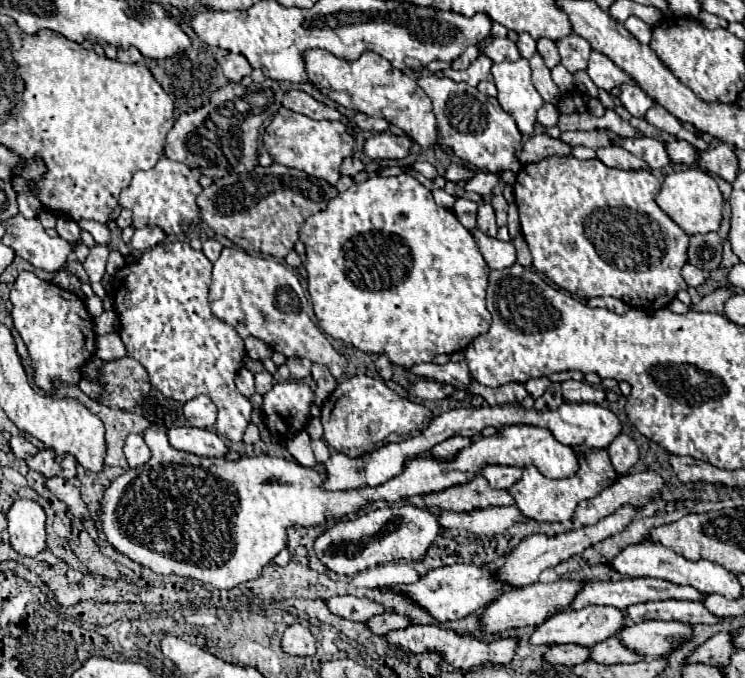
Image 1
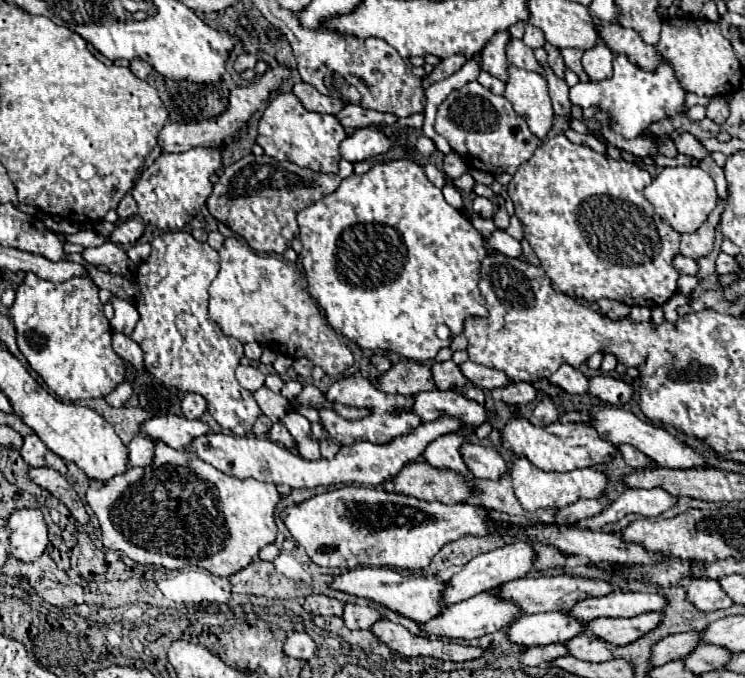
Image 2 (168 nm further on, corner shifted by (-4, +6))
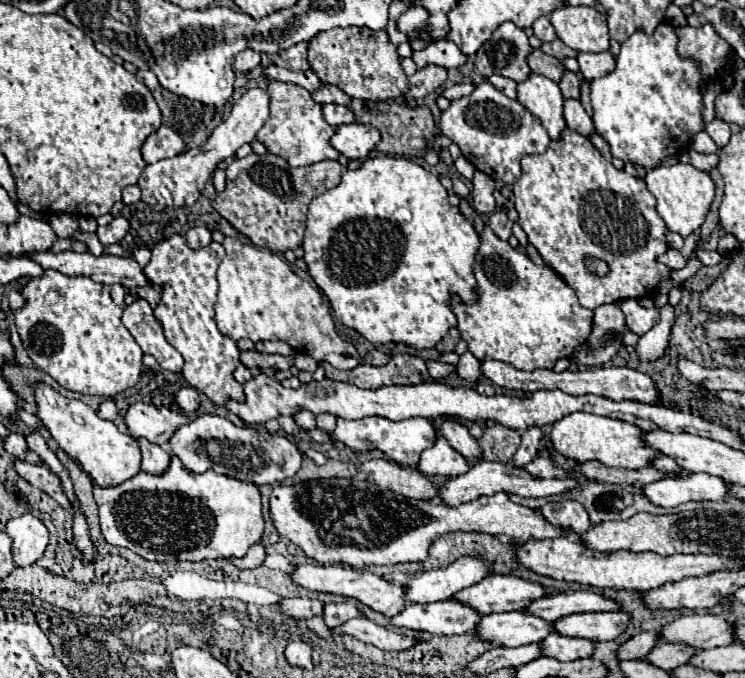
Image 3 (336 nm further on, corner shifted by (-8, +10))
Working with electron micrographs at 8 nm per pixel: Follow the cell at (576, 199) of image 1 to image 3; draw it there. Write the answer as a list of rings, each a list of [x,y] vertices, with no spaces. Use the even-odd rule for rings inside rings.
[[[565,128],[563,136],[549,144],[549,148],[539,156],[525,156],[521,160],[523,174],[513,184],[515,208],[519,212],[519,224],[525,230],[529,242],[539,250],[545,264],[555,270],[569,288],[575,290],[583,308],[595,310],[601,304],[619,302],[625,298],[639,300],[645,296],[655,296],[659,284],[669,278],[671,268],[659,262],[659,256],[669,250],[667,226],[655,210],[655,198],[645,188],[645,180],[615,168],[601,152],[575,130]],[[585,258],[599,258],[607,262],[609,272],[605,276],[595,276],[589,272]]]

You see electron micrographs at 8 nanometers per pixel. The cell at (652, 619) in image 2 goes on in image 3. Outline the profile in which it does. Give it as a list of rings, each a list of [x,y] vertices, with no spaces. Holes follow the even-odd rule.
[[[595,612],[595,614],[575,614],[565,616],[555,622],[555,632],[563,636],[597,640],[615,640],[623,634],[631,616],[627,612]]]

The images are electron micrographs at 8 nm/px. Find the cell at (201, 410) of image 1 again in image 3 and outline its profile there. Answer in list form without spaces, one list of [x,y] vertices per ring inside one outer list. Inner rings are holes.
[[[181,388],[177,394],[175,394],[175,402],[179,404],[179,408],[183,412],[189,412],[193,414],[197,408],[199,408],[199,392],[195,388]]]

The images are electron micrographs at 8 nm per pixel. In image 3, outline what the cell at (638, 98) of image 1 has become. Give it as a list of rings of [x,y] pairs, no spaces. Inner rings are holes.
[[[663,22],[651,36],[643,32],[635,32],[627,42],[621,44],[621,52],[617,56],[617,68],[603,76],[591,80],[591,106],[593,106],[593,124],[599,136],[603,136],[613,156],[623,162],[633,162],[645,168],[659,166],[661,158],[675,156],[687,148],[691,136],[705,128],[701,120],[701,98],[703,98],[705,82],[699,74],[699,68],[693,60],[681,58],[677,54],[677,36],[675,28]]]

